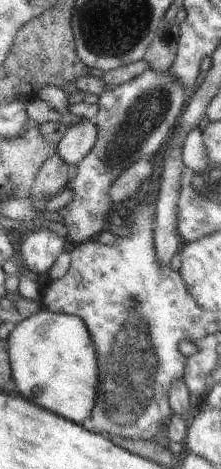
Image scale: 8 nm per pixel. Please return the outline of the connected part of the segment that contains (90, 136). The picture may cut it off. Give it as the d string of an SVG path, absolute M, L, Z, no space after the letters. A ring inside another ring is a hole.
M83 119L68 126L56 146L56 155L68 166L83 160L93 148L98 137L97 125Z

